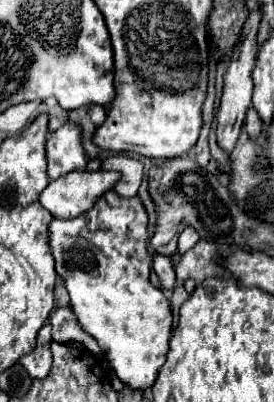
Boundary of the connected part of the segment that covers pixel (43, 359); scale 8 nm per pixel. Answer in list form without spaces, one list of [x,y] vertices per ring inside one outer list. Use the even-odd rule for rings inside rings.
[[[45,323],[37,335],[35,349],[19,359],[19,363],[29,371],[33,379],[45,379],[45,375],[49,375],[49,369],[51,369],[49,343],[51,343],[51,325]]]

